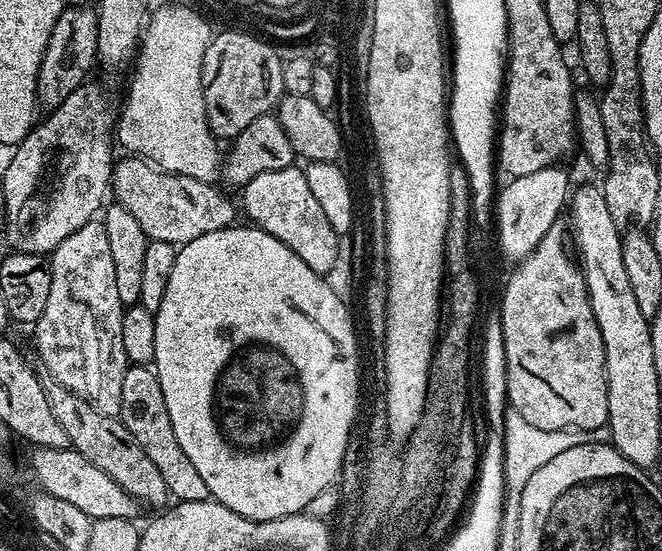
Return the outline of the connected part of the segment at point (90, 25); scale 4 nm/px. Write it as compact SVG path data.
M84 4L65 7L58 22L54 22L54 30L50 30L50 42L46 42L46 54L42 54L42 66L38 70L36 90L41 105L48 104L54 109L74 90L89 79L88 71L97 67L96 51L98 50L98 18L96 8L87 8Z

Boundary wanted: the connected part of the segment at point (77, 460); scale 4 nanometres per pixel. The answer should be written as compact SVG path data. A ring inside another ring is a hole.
M36 448L30 457L30 463L36 473L39 473L40 480L43 481L54 498L62 498L62 502L70 502L73 506L78 506L82 514L86 514L91 520L101 520L102 518L122 518L123 520L135 521L136 515L142 511L141 505L110 474L105 474L103 470L98 470L90 458L86 458L75 448Z

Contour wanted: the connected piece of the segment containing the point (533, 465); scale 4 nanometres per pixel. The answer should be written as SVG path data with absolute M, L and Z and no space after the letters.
M515 410L504 413L504 490L506 493L506 504L509 509L519 509L522 490L526 490L526 482L530 482L530 474L550 458L558 458L565 450L574 450L574 446L583 444L611 444L612 435L607 424L598 426L594 430L585 428L563 428L562 430L538 430L538 426L530 426L522 414Z

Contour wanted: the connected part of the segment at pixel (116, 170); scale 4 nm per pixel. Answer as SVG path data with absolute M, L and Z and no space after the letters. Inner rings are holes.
M135 154L125 157L125 160L117 159L112 165L110 192L115 203L126 206L126 210L134 214L138 226L142 226L149 240L179 246L194 242L194 238L202 234L231 228L237 223L237 205L236 208L232 205L232 200L223 192L223 187L215 188L215 183L206 180L166 172Z

